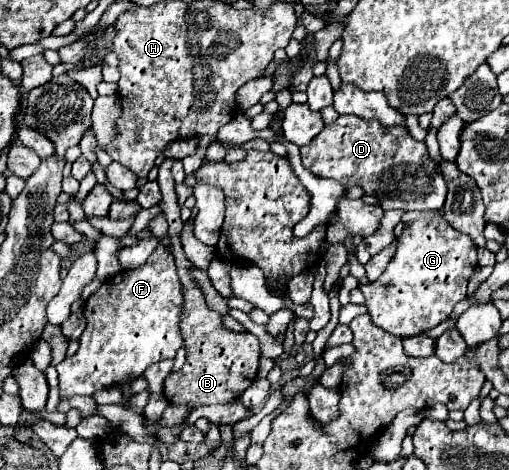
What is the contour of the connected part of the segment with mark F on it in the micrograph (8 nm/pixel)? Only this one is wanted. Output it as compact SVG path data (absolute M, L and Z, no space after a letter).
M159 245L149 261L137 269L127 269L101 287L85 301L83 315L87 327L79 337L79 351L57 365L59 397L95 395L105 387L117 387L135 381L145 369L163 359L175 359L183 345L179 333L181 283L175 271L173 253Z

